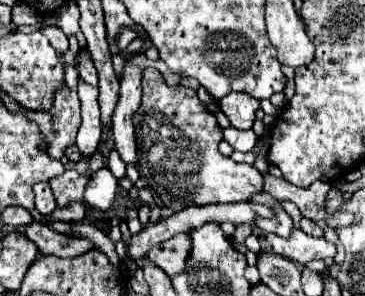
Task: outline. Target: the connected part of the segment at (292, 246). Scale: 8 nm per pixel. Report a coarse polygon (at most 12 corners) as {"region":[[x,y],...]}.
{"region":[[294,230],[292,238],[266,234],[278,256],[298,264],[336,256],[326,238]]}

